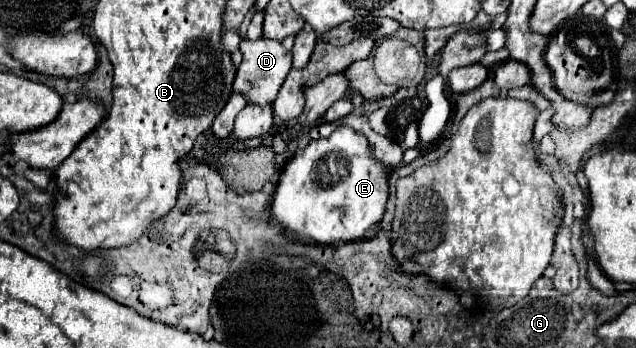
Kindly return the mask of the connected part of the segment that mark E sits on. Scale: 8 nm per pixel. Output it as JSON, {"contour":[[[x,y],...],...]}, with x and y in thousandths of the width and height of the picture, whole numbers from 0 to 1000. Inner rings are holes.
{"contour":[[[538,359],[519,394],[487,405],[481,428],[469,434],[450,474],[450,491],[437,520],[434,555],[428,566],[428,629],[437,635],[456,675],[462,675],[472,693],[522,704],[525,693],[572,687],[575,670],[601,635],[607,578],[613,560],[610,509],[613,486],[604,480],[597,457],[591,457],[575,388]]]}

